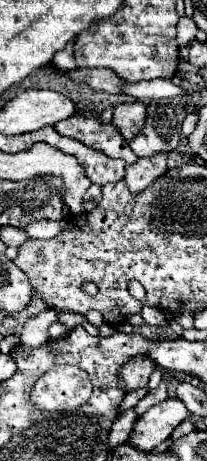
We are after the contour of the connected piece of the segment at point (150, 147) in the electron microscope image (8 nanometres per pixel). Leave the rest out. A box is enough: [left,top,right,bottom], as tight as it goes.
[130,104,182,158]

